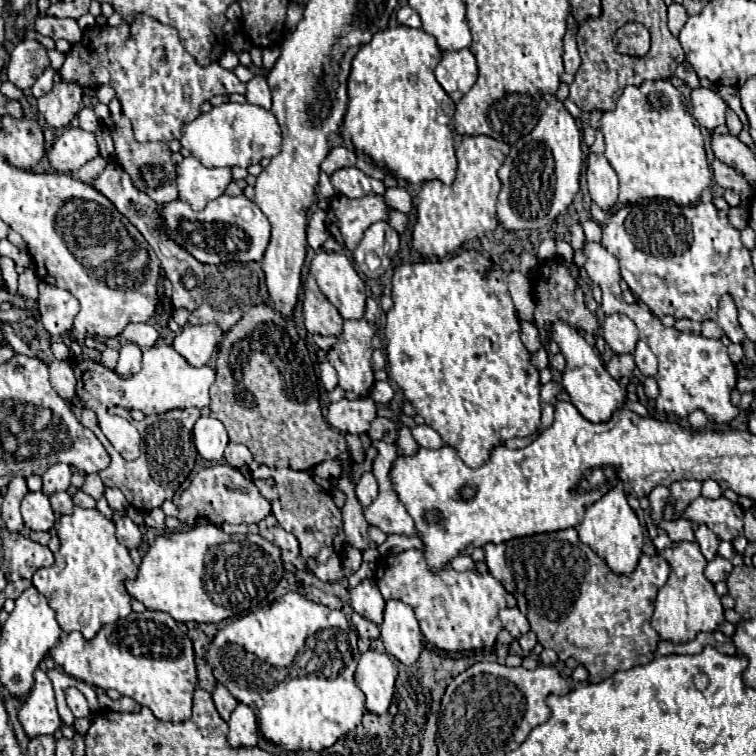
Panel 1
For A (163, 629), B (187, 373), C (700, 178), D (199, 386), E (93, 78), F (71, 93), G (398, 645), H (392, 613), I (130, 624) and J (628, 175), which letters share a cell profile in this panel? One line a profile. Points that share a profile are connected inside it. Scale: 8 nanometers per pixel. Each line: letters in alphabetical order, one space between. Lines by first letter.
A I
B D
C J
E
F
G H

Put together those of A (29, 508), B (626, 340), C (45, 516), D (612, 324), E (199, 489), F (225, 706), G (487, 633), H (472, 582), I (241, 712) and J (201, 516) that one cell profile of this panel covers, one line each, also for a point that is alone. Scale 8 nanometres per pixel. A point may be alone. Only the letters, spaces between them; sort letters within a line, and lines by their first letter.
A C
B D
E J
F
G H
I

